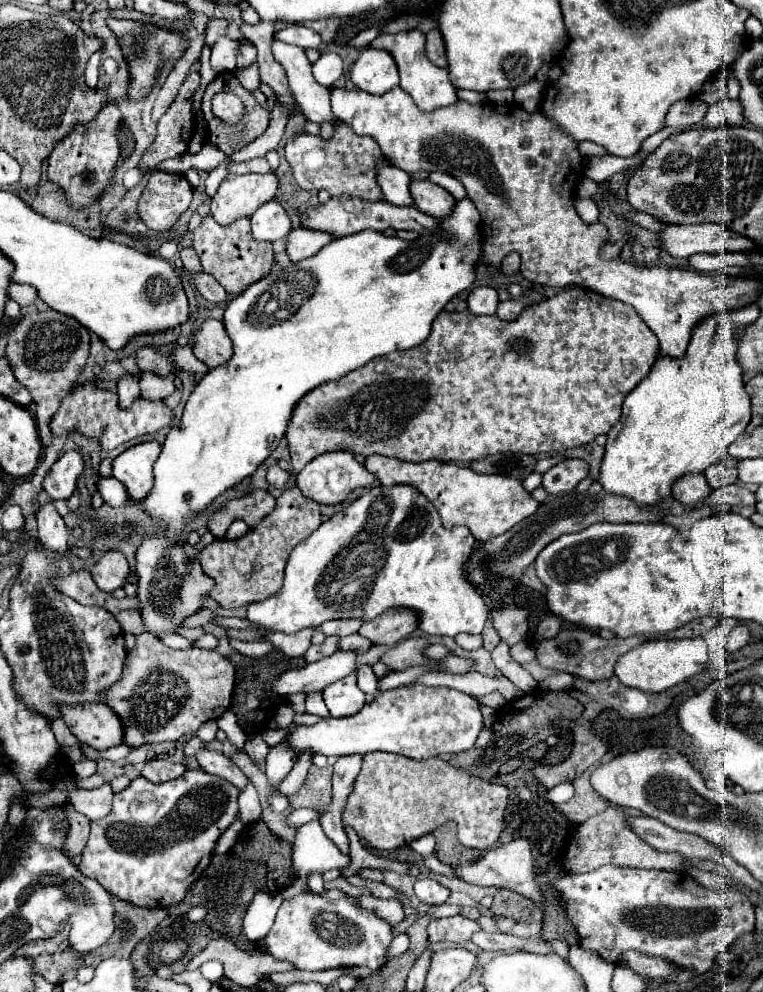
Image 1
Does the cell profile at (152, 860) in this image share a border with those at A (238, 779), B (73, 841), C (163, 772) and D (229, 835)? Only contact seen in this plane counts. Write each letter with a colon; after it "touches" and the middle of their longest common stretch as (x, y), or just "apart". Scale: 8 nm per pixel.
A: touches (220, 780)
B: touches (87, 838)
C: touches (164, 781)
D: touches (220, 835)

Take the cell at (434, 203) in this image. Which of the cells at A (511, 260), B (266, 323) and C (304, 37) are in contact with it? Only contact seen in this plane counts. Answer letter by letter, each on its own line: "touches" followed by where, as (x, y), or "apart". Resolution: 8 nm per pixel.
A: apart
B: touches (452, 213)
C: apart

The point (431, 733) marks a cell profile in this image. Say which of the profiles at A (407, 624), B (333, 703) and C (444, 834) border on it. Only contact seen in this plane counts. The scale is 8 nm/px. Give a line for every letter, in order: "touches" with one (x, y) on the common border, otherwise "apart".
A: apart
B: touches (350, 715)
C: apart

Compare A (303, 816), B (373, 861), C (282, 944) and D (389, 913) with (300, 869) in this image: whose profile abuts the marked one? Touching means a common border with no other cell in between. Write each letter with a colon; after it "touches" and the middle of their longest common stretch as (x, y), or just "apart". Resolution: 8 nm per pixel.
A: touches (304, 823)
B: touches (349, 864)
C: touches (296, 895)
D: apart

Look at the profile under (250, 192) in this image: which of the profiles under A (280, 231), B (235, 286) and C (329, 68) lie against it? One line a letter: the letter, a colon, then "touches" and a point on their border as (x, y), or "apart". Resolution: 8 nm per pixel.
A: touches (262, 204)
B: touches (227, 224)
C: apart

